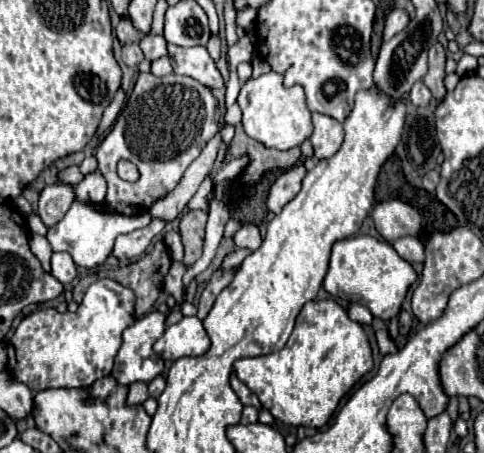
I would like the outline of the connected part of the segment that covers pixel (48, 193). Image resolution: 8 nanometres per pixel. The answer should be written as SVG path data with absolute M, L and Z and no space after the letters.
M48 185L40 193L40 205L38 205L38 217L46 227L52 227L58 223L68 207L74 203L74 187L72 185Z

